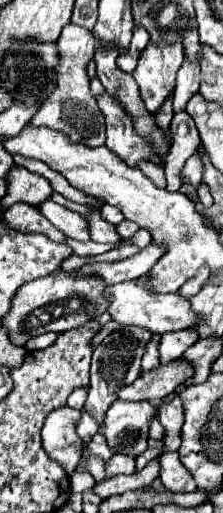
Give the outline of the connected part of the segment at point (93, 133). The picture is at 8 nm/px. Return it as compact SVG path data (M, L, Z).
M69 23L63 29L57 41L59 65L55 67L55 91L43 101L41 109L31 119L33 127L43 125L49 129L57 129L61 133L67 133L67 137L73 142L85 143L87 147L104 145L106 140L105 116L101 113L95 97L89 91L89 75L87 75L87 63L93 57L95 43L97 39L85 27Z

